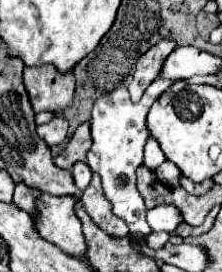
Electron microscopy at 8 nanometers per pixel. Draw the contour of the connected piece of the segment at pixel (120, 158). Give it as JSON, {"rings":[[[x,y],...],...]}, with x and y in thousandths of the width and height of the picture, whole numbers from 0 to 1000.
{"rings":[[[703,287],[658,324],[658,338],[622,382],[604,382],[586,368],[568,324],[532,324],[532,331],[505,331],[495,346],[441,360],[423,382],[423,404],[414,404],[405,449],[414,449],[423,529],[396,559],[387,596],[414,618],[414,632],[441,632],[459,647],[459,691],[468,691],[477,735],[505,757],[505,787],[550,801],[577,824],[586,860],[658,868],[685,853],[658,801],[662,765],[649,757],[649,728],[631,721],[631,706],[613,691],[613,625],[622,625],[622,610],[649,603],[649,537],[658,537],[658,515],[676,507],[676,485],[658,471],[667,397],[739,338],[739,324],[757,324],[775,309],[784,309],[775,294]]]}

